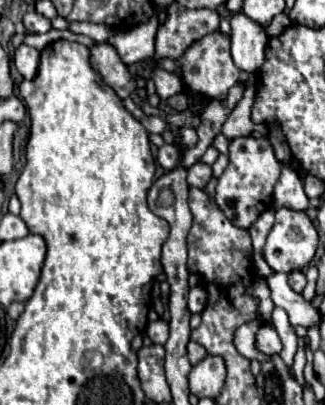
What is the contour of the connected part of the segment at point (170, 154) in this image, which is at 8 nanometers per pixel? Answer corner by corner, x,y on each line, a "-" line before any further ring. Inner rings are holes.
164,144
160,150
158,150
158,164
164,168
164,170
172,170
178,162
180,162
180,148
176,148
174,144

